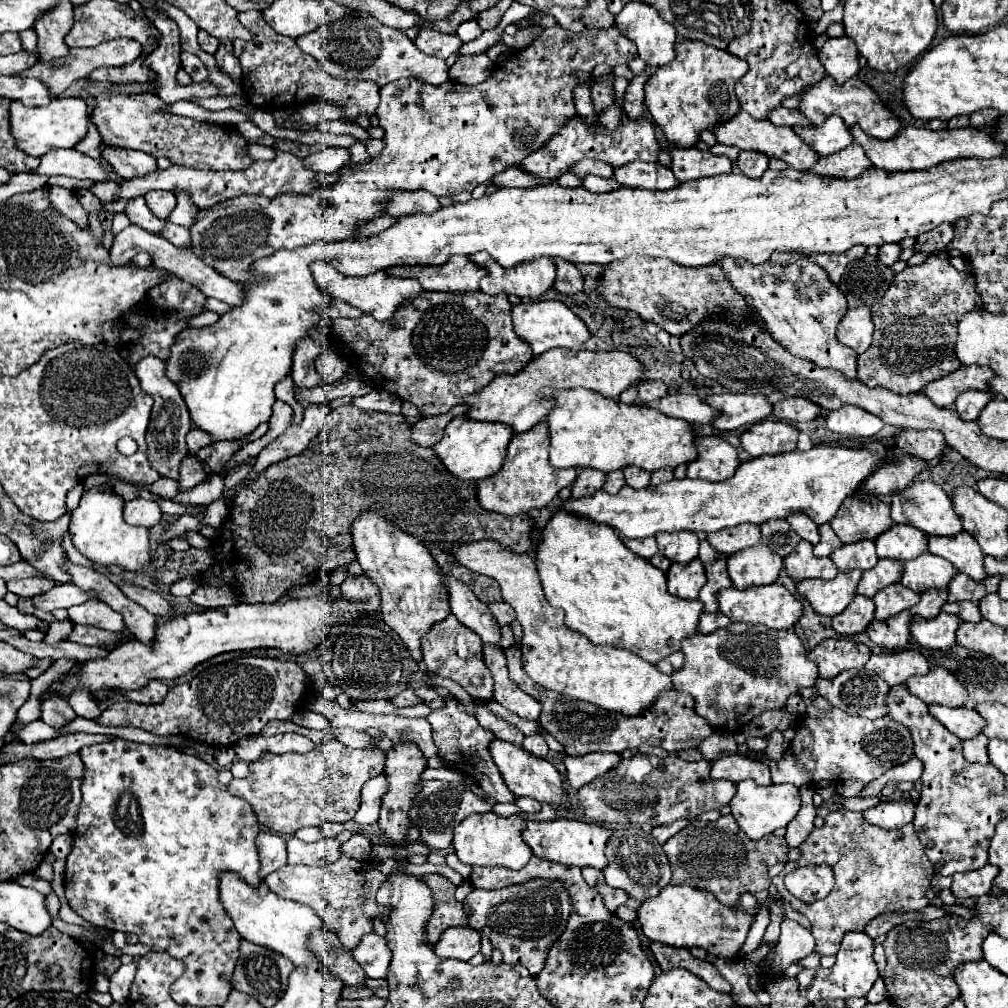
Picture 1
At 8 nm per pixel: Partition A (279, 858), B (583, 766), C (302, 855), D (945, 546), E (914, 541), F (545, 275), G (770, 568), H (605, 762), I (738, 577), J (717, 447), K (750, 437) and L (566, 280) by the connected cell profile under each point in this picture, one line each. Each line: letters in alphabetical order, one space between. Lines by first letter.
A
B H
C
D
E
F
G I
J
K
L

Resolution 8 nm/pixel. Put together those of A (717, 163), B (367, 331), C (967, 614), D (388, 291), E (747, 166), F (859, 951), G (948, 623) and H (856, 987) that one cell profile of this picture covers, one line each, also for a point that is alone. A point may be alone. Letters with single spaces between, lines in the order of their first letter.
A
B
C
D
E
F H
G

